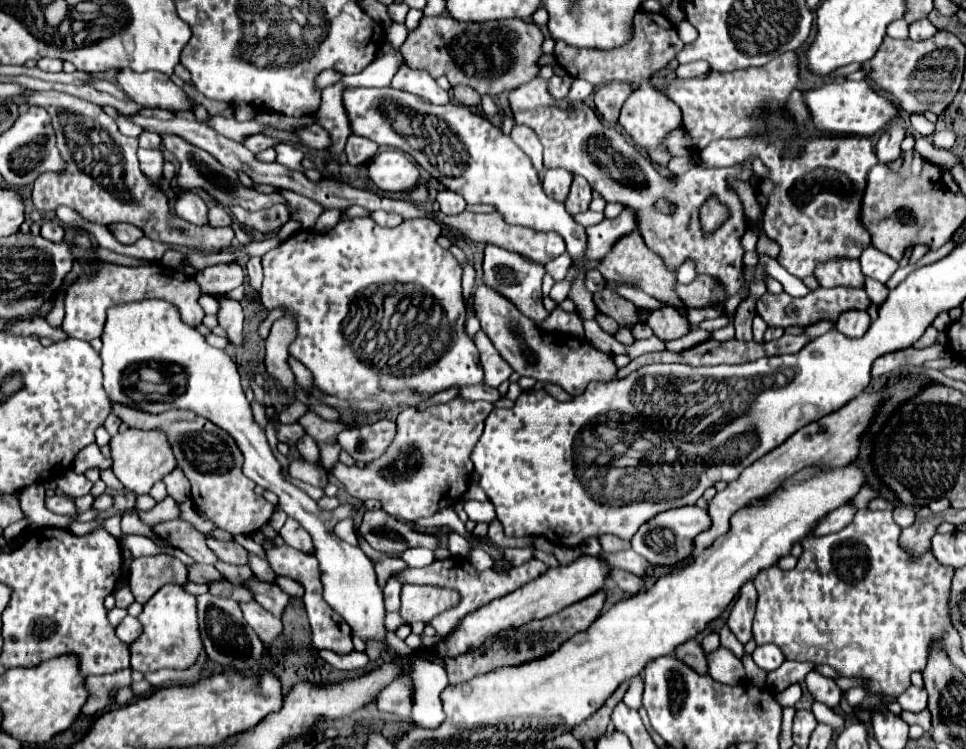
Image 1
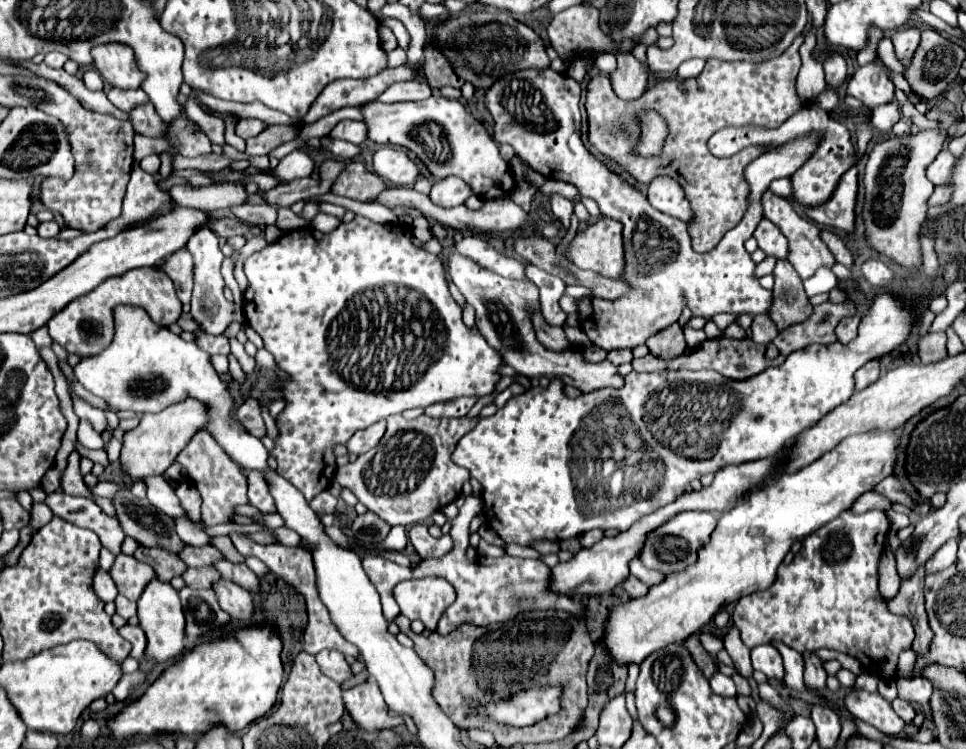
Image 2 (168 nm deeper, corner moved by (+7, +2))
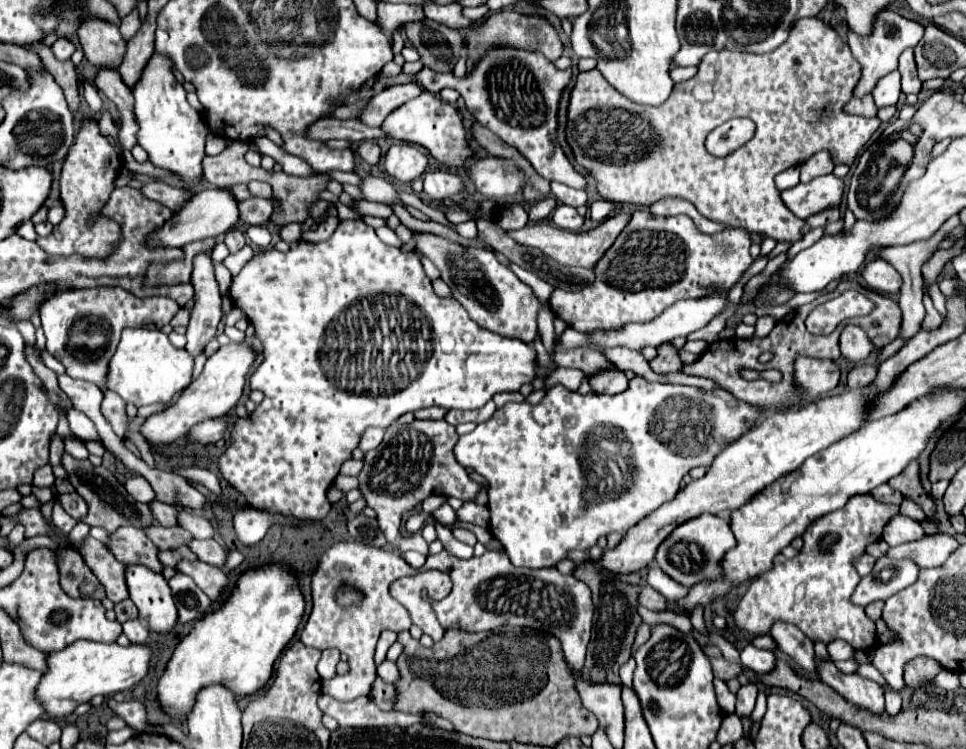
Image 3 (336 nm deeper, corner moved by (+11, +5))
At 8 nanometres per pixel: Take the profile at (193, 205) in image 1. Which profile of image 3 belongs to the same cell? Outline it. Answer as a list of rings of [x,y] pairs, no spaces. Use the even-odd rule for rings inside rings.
[[[200,254],[194,260],[192,284],[196,292],[196,306],[192,310],[192,318],[186,330],[186,350],[196,358],[198,354],[202,354],[204,346],[216,336],[222,319],[218,282],[214,278],[212,260],[206,254]]]

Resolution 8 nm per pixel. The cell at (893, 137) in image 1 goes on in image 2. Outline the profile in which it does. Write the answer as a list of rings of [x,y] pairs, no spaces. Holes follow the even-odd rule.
[[[898,103],[880,105],[872,111],[872,123],[880,133],[890,133],[892,127],[900,121],[900,107]]]

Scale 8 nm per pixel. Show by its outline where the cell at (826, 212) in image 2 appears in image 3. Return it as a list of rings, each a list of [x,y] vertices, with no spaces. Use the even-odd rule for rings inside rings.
[[[826,174],[808,184],[800,182],[798,186],[784,190],[782,200],[792,214],[806,220],[808,216],[818,214],[820,210],[838,206],[842,198],[842,190],[844,190],[844,182],[832,174]]]

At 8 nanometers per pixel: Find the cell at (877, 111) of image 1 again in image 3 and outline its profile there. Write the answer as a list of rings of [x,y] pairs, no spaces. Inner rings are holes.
[[[880,10],[874,18],[874,24],[872,24],[872,32],[870,36],[858,36],[856,32],[848,32],[848,44],[852,48],[852,54],[854,58],[860,62],[862,66],[862,78],[858,82],[858,86],[854,89],[853,96],[860,98],[864,94],[870,94],[872,88],[876,86],[876,82],[886,76],[888,72],[896,70],[898,68],[898,56],[906,50],[906,48],[914,48],[920,38],[924,36],[924,24],[920,22],[914,22],[914,20],[908,20],[900,14],[894,14],[892,10]]]

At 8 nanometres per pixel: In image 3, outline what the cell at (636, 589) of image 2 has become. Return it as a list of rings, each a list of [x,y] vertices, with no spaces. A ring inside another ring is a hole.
[[[646,586],[646,590],[640,594],[640,604],[646,606],[648,610],[652,610],[652,612],[664,612],[664,610],[668,610],[666,598],[662,594],[658,594],[656,590],[652,590],[650,586]]]

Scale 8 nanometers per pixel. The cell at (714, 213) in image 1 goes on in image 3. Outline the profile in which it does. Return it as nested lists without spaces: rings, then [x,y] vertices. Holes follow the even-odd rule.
[[[800,18],[792,30],[790,30],[790,36],[788,36],[788,42],[784,42],[782,46],[778,46],[774,52],[768,52],[768,54],[744,54],[744,52],[734,52],[734,50],[722,50],[722,52],[710,52],[704,56],[704,60],[700,62],[698,66],[698,74],[686,82],[680,82],[674,86],[670,98],[660,104],[660,106],[642,106],[642,104],[634,104],[630,102],[628,98],[624,98],[616,88],[612,88],[604,78],[602,74],[594,68],[594,70],[588,70],[588,72],[580,72],[576,76],[576,84],[574,88],[570,90],[570,102],[568,102],[568,120],[566,120],[566,142],[570,144],[572,152],[574,152],[574,158],[576,162],[596,180],[596,190],[600,194],[602,200],[608,200],[608,202],[618,202],[618,204],[634,204],[634,206],[650,206],[652,202],[658,202],[660,198],[666,198],[666,196],[676,196],[676,198],[684,198],[688,202],[692,202],[698,212],[710,220],[716,220],[716,222],[726,222],[730,224],[732,228],[746,228],[746,230],[752,230],[752,232],[764,232],[764,236],[770,236],[778,242],[798,242],[802,238],[800,234],[800,228],[804,226],[804,220],[796,218],[782,202],[780,198],[780,192],[774,190],[774,176],[790,166],[796,166],[800,164],[802,160],[808,160],[812,154],[820,152],[820,150],[828,150],[832,152],[832,162],[834,164],[852,164],[856,154],[862,150],[862,146],[870,140],[870,136],[880,128],[880,118],[874,116],[874,118],[862,118],[862,116],[852,116],[852,114],[846,114],[844,112],[844,104],[850,102],[852,98],[852,92],[856,88],[860,80],[860,64],[852,58],[852,52],[848,48],[846,42],[842,42],[842,38],[838,36],[836,28],[826,24],[824,20],[820,18]],[[734,116],[746,116],[750,120],[754,120],[756,124],[756,134],[750,142],[746,142],[744,146],[740,146],[738,150],[734,150],[732,154],[724,156],[724,158],[716,158],[712,156],[705,147],[706,136],[710,130],[714,130],[716,126],[720,126],[722,122],[734,118]],[[622,144],[626,144],[626,150],[628,148],[634,148],[634,156],[640,154],[640,150],[644,152],[644,158],[638,158],[634,162],[628,160],[626,154],[620,154],[618,148],[624,148]]]

